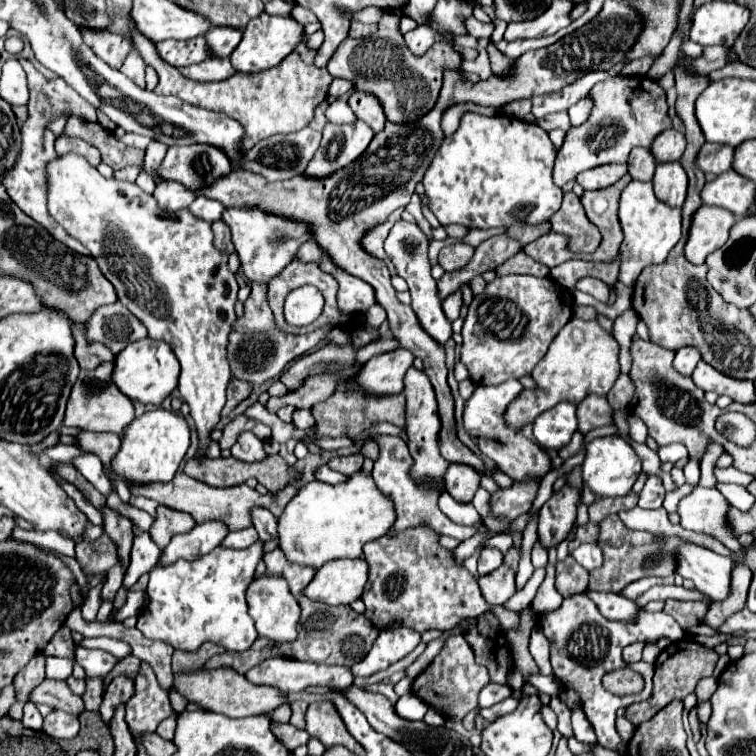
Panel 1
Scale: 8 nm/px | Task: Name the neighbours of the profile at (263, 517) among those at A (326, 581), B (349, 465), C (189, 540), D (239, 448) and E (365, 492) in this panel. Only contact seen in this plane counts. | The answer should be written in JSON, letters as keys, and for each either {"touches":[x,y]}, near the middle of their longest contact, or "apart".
{"A":"apart","B":"apart","C":"apart","D":"apart","E":{"touches":[277,527]}}

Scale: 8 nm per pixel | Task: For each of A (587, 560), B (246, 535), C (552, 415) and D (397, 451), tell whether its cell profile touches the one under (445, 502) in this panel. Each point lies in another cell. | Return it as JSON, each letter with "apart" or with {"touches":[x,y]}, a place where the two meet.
{"A":"apart","B":"apart","C":"apart","D":{"touches":[448,516]}}

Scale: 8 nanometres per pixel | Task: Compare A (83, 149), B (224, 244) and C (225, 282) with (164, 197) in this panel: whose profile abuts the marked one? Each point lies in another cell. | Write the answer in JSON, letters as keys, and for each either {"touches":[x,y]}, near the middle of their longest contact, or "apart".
{"A":"apart","B":"apart","C":{"touches":[166,209]}}

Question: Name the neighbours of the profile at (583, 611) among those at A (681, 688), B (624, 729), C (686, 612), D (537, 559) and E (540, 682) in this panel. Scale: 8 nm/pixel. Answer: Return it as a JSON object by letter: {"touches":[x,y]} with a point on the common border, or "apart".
{"A":{"touches":[644,700]},"B":{"touches":[618,732]},"C":{"touches":[675,620]},"D":"apart","E":{"touches":[559,681]}}

